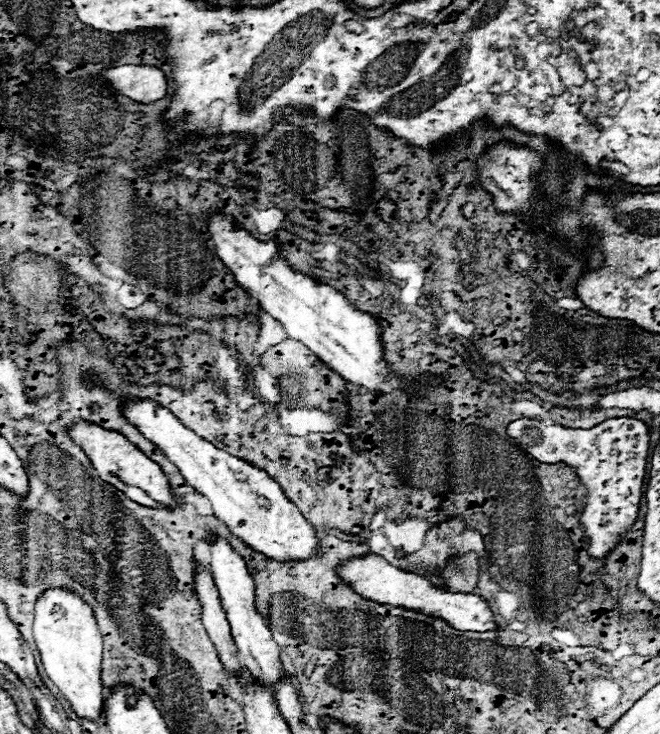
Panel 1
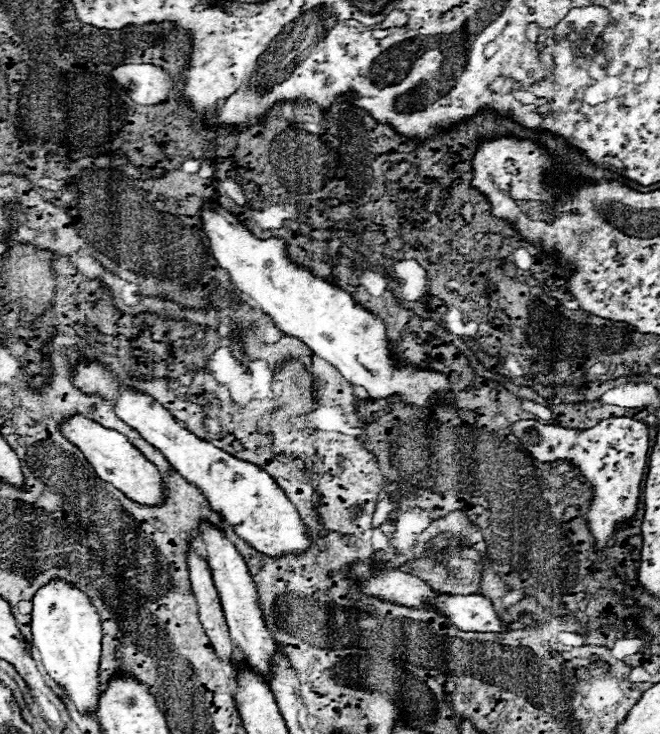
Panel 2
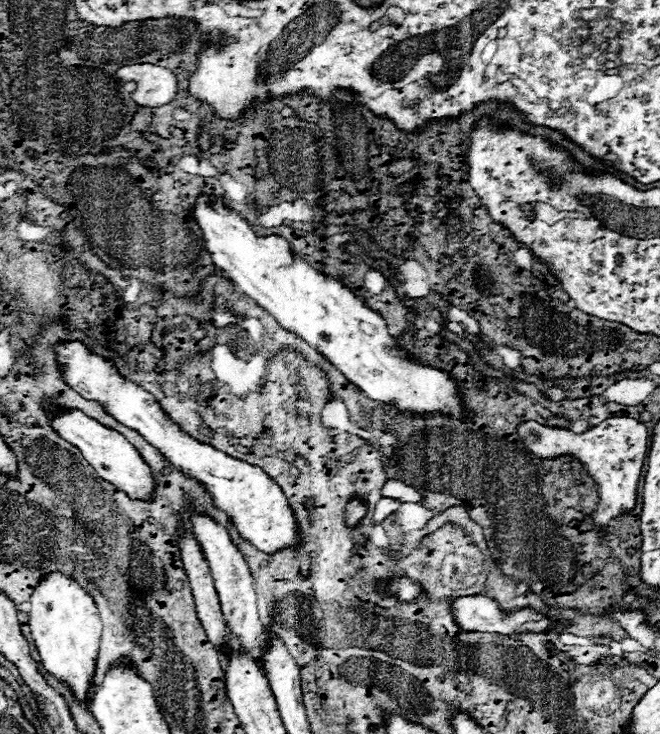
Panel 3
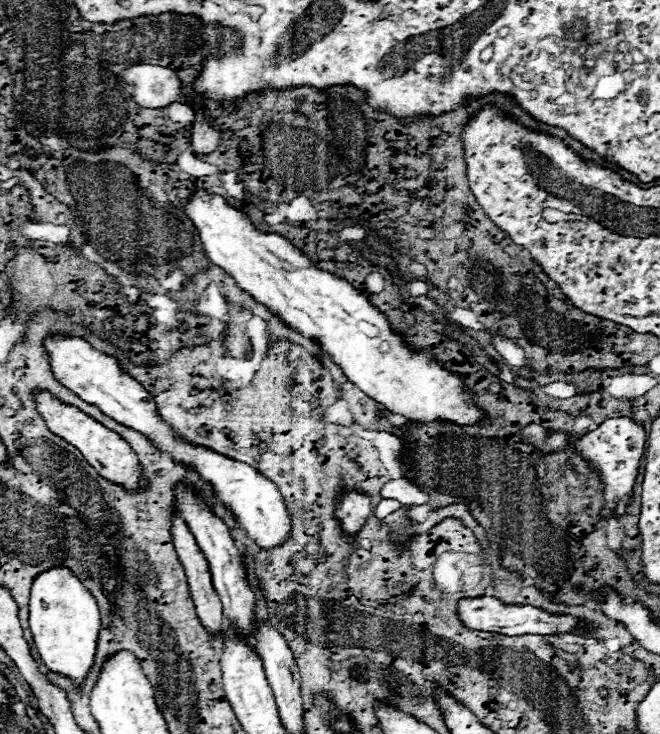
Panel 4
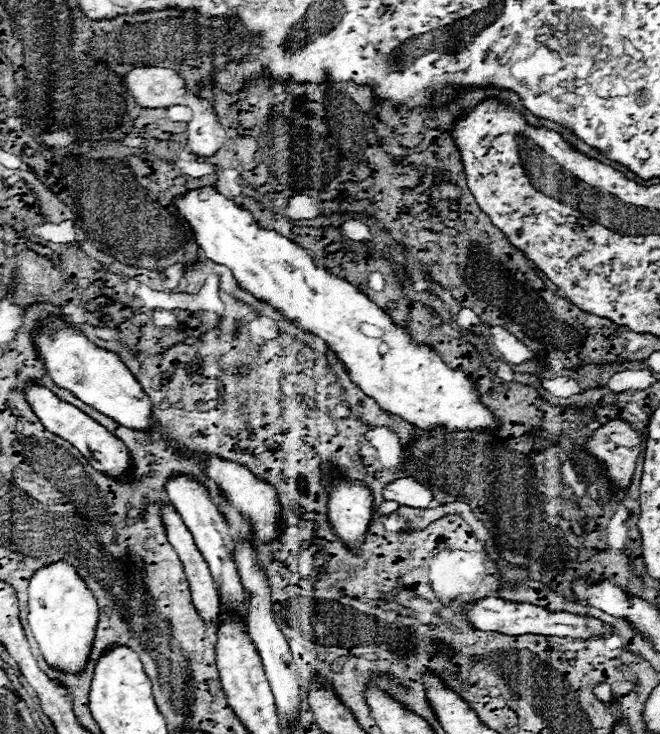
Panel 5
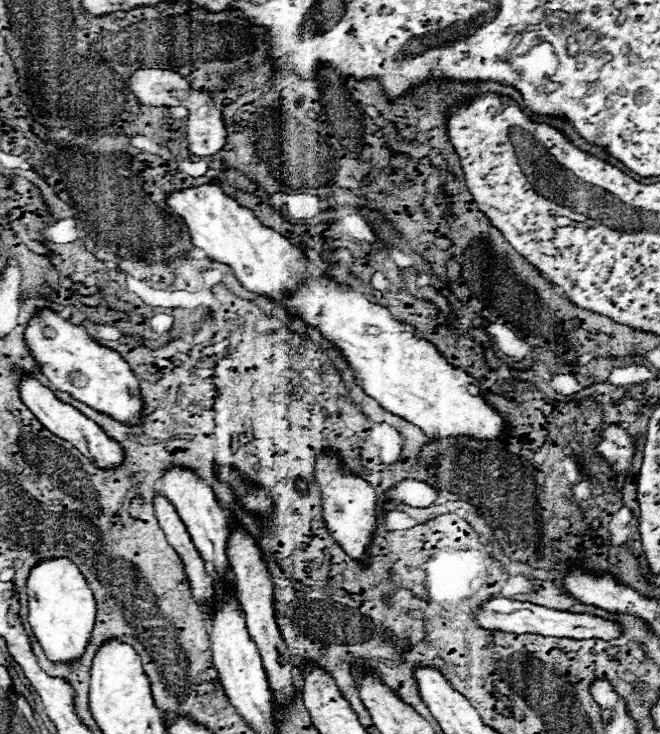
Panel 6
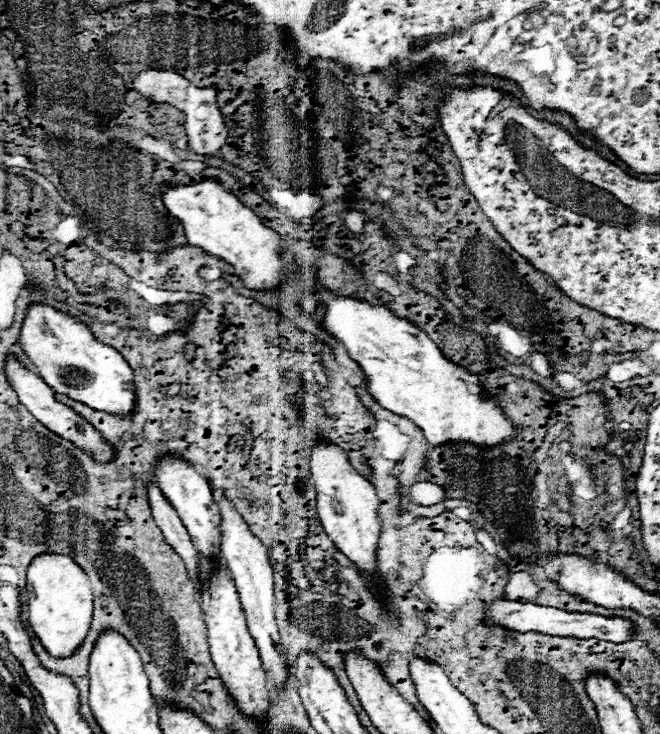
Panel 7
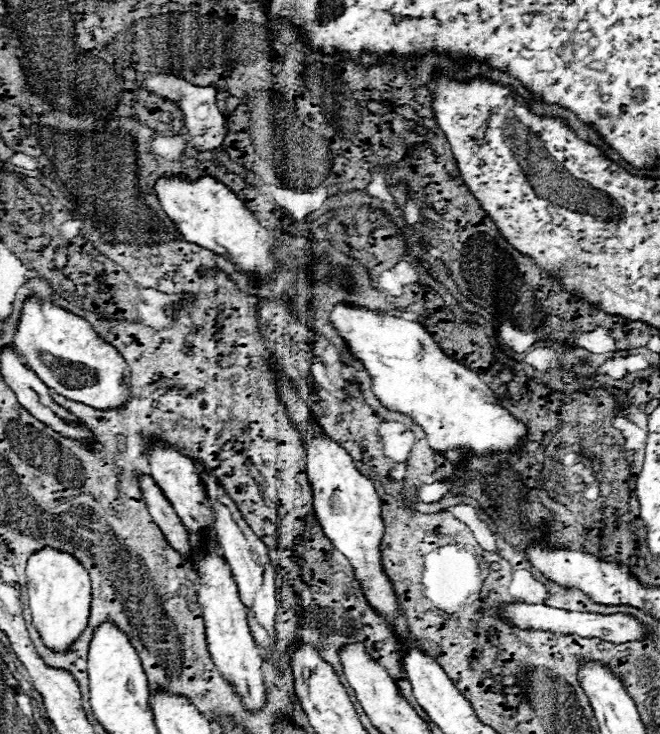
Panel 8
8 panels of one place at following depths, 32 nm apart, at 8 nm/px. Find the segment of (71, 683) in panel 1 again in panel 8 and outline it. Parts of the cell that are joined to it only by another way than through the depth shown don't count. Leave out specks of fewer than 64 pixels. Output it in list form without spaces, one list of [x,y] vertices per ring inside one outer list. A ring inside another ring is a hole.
[[[44,546],[34,552],[26,562],[28,578],[28,604],[32,612],[32,624],[46,646],[62,650],[66,648],[88,624],[90,614],[90,578],[86,568],[66,552]]]

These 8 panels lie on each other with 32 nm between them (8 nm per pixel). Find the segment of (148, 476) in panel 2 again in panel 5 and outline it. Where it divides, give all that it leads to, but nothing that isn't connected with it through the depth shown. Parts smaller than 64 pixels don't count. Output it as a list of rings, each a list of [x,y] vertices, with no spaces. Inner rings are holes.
[[[36,382],[28,384],[24,388],[24,398],[30,404],[32,412],[40,418],[44,428],[48,428],[52,434],[68,440],[74,448],[78,448],[90,460],[90,464],[96,470],[116,476],[116,474],[120,474],[120,472],[124,472],[128,468],[130,456],[128,456],[128,450],[124,448],[124,444],[120,440],[116,440],[116,436],[112,436],[104,426],[100,426],[98,422],[88,418],[84,412],[80,412],[76,406],[58,400],[52,390],[48,390],[48,388],[44,388],[44,386],[36,384]]]

